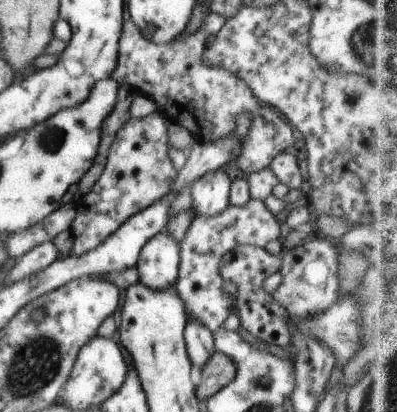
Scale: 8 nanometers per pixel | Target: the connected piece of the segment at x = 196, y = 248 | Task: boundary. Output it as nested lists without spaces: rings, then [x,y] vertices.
[[[250,199],[242,207],[229,204],[222,213],[206,217],[192,212],[187,240],[181,243],[178,281],[175,288],[184,303],[188,319],[198,319],[210,333],[223,327],[235,298],[224,293],[220,277],[220,261],[224,253],[238,245],[255,245],[264,248],[268,241],[281,236],[280,218],[274,215],[260,199]]]

